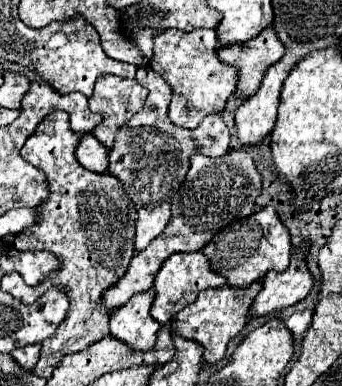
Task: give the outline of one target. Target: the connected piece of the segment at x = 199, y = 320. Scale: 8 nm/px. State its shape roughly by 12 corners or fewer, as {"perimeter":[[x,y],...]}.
{"perimeter":[[261,280],[203,290],[171,328],[217,364],[243,330]]}

